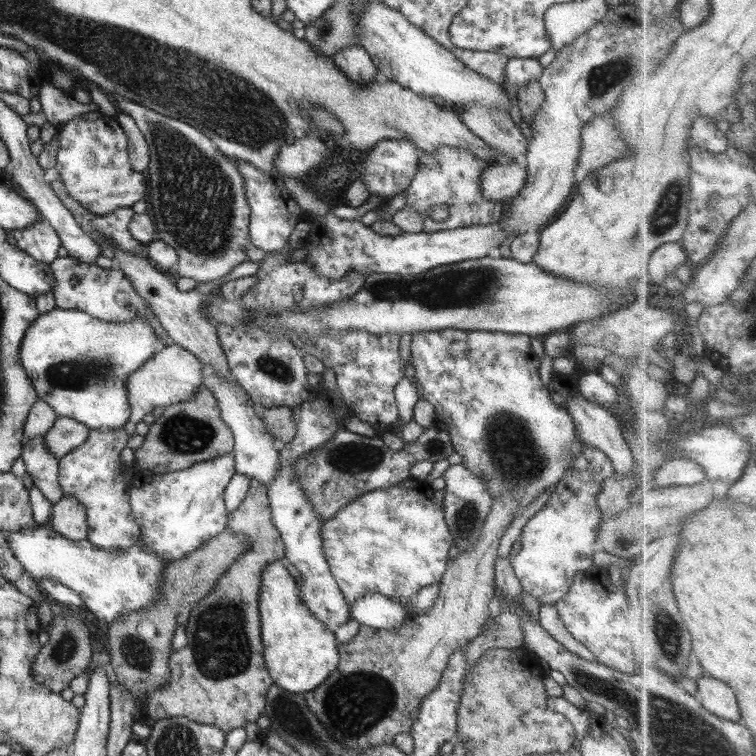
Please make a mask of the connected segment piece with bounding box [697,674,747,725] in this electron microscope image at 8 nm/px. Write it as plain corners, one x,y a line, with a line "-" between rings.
704,674
702,678
697,679
697,682
700,682
698,696
708,710
727,720
747,725
742,716
740,704
738,704
738,696
732,686
728,686
724,680
716,676
704,676

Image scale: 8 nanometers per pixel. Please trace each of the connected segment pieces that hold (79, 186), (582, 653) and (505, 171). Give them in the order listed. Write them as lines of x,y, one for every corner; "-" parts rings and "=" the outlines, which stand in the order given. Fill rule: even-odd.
103,116
93,121
76,118
58,124
53,138
58,140
57,178
64,184
66,192
86,210
104,216
120,207
131,208
146,196
149,184
146,184
146,176
136,172
130,164
127,134
122,130
116,132
=
539,604
539,607
540,616
538,616
538,622
540,622
540,626
543,626
544,630
547,630
552,638
555,638
564,648
577,654
580,658
590,662
598,662
596,656
568,632
554,604
=
513,160
503,164
490,165
480,175
480,190
484,198
492,202
511,200
526,185
528,170

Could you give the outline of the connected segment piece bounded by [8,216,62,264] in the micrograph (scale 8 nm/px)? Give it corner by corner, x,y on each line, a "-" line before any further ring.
42,216
36,220
36,224
26,226
24,230
10,230
8,233
16,239
16,247
29,254
38,262
52,264
58,258
61,239
50,223

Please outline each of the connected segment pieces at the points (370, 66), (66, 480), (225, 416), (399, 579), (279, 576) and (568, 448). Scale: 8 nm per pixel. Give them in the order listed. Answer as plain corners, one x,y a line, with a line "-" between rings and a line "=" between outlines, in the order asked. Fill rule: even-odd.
351,44
351,46
345,46
344,49
338,49
331,57
342,73
346,73
352,81
360,85
372,83
380,77
372,58
359,44
=
125,428
118,430
90,430
83,446
72,450
59,460
59,484
63,495
76,496
86,514
87,539
110,552
126,552
141,536
128,498
128,484
124,482
125,468
120,458
129,436
=
204,370
202,375
204,375
202,384
214,393
220,407
222,421
232,431
235,444
232,454
236,473
244,474
268,488
281,469
279,444
267,431
266,425
255,408
255,403
238,384
228,382
220,374
212,374
212,370
208,372
=
392,486
369,491
346,505
322,525
320,535
330,573
336,578
337,586
348,605
364,594
384,594
399,603
406,603
414,600
420,589
441,582
449,563
448,550
453,545
452,533
445,522
442,500
434,499
427,490
=
280,560
270,562
264,568
262,577
263,582
258,596
258,610
261,639
264,645
264,660
269,674
276,686
280,686
281,689
288,690
288,692
302,694
314,690
328,678
328,675
336,672
340,660
339,642
334,636
334,632
328,630
328,627
324,626
324,622
316,620
312,616
312,612
309,612
308,606
304,606
304,602
300,600
297,582
=
456,329
411,335
413,380
419,388
419,398
435,408
434,426
449,434
453,450
463,459
461,464
486,482
486,490
494,501
506,490
516,495
519,510
515,516
519,516
538,494
563,479
575,456
586,446
580,442
569,412
552,400
550,390
542,383
538,374
541,359
532,352
532,338
527,334

